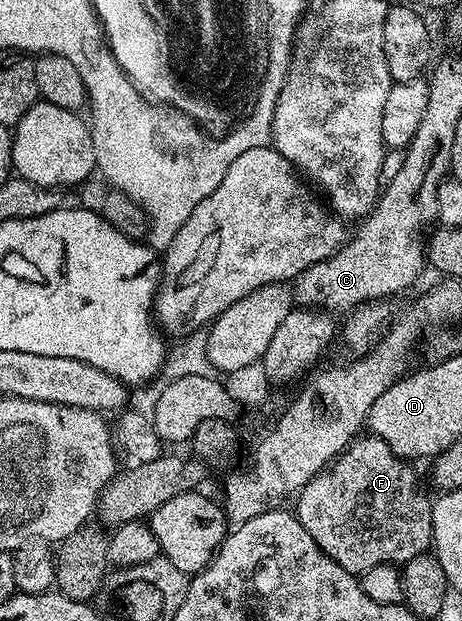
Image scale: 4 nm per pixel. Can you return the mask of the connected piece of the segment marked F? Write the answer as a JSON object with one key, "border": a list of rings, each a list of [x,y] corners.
{"border":[[[359,436],[311,482],[296,495],[296,513],[300,524],[312,536],[328,557],[355,576],[376,568],[376,564],[404,564],[412,556],[420,556],[431,549],[432,502],[422,495],[418,478],[409,461],[398,458],[388,444],[375,436]]]}

